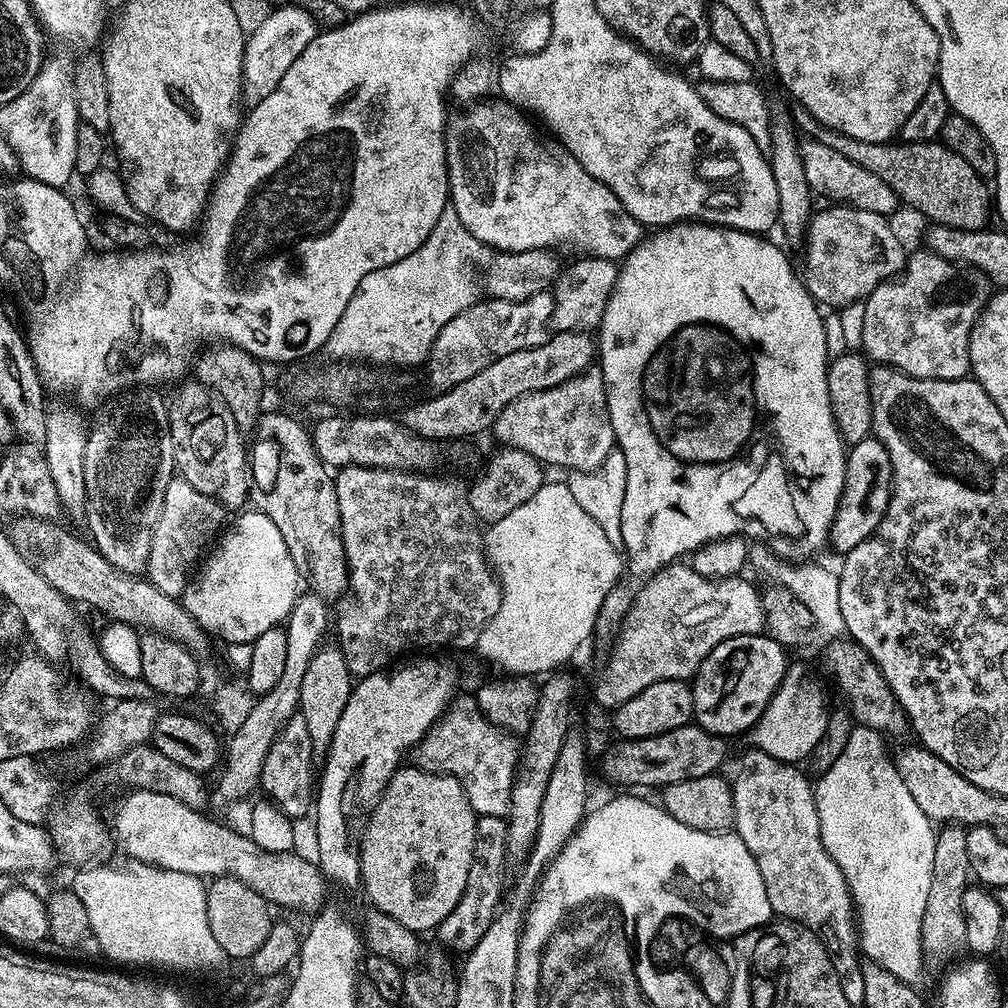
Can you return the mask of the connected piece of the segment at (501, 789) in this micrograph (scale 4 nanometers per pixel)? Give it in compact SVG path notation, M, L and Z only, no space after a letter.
M475 695L458 696L448 704L420 741L419 763L427 772L440 772L443 776L459 780L477 816L507 817L521 745L511 732L503 732L489 722L482 714Z

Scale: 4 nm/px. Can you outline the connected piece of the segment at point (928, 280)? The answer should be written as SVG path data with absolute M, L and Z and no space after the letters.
M927 250L916 252L913 256L911 253L901 276L880 284L863 301L864 313L860 316L863 355L877 365L897 368L914 378L965 379L970 372L970 334L989 295L990 282L981 273L957 267Z

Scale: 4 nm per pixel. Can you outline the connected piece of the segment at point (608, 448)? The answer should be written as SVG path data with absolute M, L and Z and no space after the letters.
M589 366L568 380L537 392L526 392L511 400L501 408L490 427L491 434L497 436L504 446L530 454L541 465L557 464L563 470L587 471L596 468L613 451L616 435L610 422L610 410L606 402L604 376L599 367Z

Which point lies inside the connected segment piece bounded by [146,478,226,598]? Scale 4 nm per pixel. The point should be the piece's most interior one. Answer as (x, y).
(189, 520)

